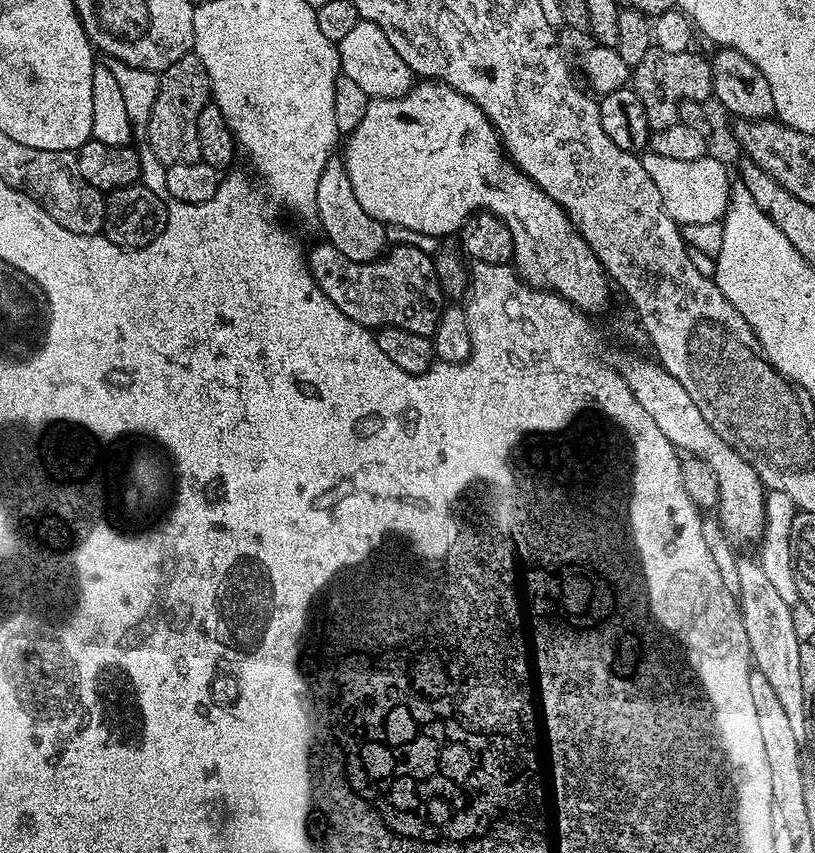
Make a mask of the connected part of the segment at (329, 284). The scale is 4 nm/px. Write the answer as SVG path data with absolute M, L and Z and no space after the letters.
M321 242L313 252L307 253L308 270L312 274L312 281L334 302L346 318L358 322L363 328L369 330L379 329L381 326L390 328L405 328L414 334L432 336L435 328L439 324L441 312L446 307L446 297L440 284L436 279L436 266L433 257L423 252L420 248L415 248L412 244L400 244L396 249L385 251L381 259L371 260L365 264L354 262L336 249L330 243Z

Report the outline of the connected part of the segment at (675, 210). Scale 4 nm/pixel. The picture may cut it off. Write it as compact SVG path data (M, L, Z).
M651 150L645 151L642 159L646 174L650 174L650 178L654 178L654 186L658 186L662 206L677 225L723 221L728 210L730 179L722 161L712 160L711 155L706 155L694 162L681 162L675 158L662 158Z

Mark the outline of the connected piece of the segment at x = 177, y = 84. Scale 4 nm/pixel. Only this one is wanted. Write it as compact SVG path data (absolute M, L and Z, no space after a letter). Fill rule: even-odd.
M189 54L178 58L178 62L159 73L159 77L158 98L154 98L154 110L150 110L146 146L154 150L154 154L164 166L178 162L198 162L201 160L198 114L202 114L202 110L214 96L206 66L199 56Z

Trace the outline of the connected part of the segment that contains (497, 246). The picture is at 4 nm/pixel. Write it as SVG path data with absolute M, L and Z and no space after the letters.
M480 208L477 212L467 215L449 231L440 237L443 249L457 250L469 268L469 287L476 285L476 268L500 268L511 272L513 280L529 291L550 296L554 293L552 286L546 286L541 280L529 276L526 266L522 264L516 252L516 232L510 231L508 219L500 216L500 211L493 208Z

